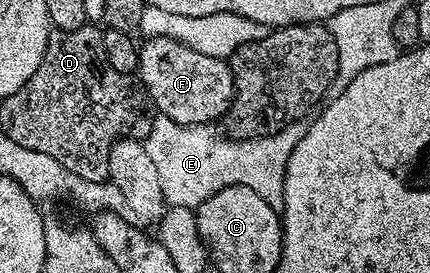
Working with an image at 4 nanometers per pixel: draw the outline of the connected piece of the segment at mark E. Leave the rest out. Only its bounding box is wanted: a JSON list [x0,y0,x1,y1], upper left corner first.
[143,116,309,211]

